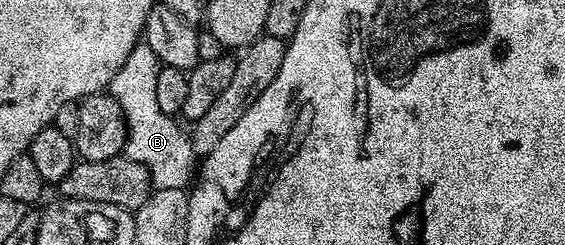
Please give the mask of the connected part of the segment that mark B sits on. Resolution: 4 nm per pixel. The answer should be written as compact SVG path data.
M139 43L123 63L122 69L111 79L108 91L122 108L127 121L128 137L123 150L127 158L147 168L155 188L186 189L193 180L198 159L193 153L189 134L182 131L173 116L162 113L158 106L155 88L161 66L154 49L148 44Z

